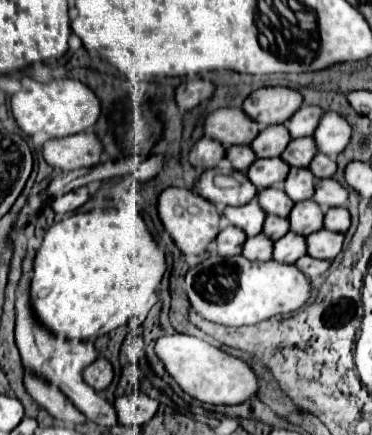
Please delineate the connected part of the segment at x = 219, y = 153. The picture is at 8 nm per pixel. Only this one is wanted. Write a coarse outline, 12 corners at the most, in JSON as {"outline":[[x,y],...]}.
{"outline":[[200,138],[188,152],[196,170],[214,168],[224,158],[224,146]]}

